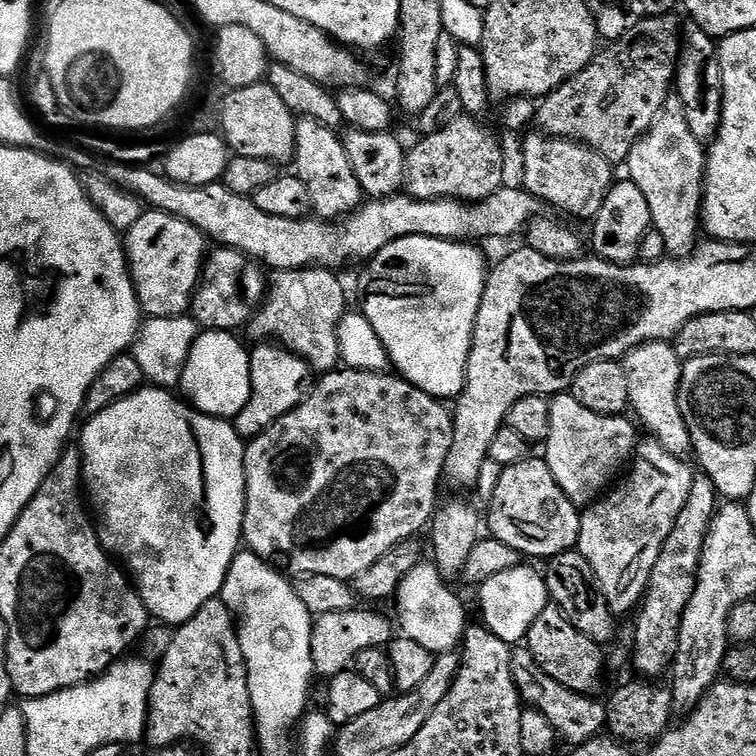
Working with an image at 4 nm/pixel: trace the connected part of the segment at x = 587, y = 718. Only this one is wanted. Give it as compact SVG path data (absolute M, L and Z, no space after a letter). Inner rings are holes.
M520 646L512 654L512 673L516 688L520 691L520 699L529 708L536 708L546 718L550 718L550 726L554 726L557 737L561 741L569 740L569 745L579 746L593 739L597 734L605 731L608 723L608 709L603 703L600 704L591 695L583 692L575 692L562 682L554 682L538 662L530 654L527 646Z

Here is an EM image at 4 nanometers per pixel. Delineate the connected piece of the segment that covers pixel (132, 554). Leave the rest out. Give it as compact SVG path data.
M155 386L141 387L139 392L131 392L130 395L122 397L121 400L114 402L106 410L95 413L89 419L92 421L84 429L81 427L78 432L78 440L80 436L78 447L81 456L84 457L82 484L86 489L87 499L90 501L94 512L94 507L96 507L97 513L95 512L95 515L98 517L100 545L104 547L105 552L126 565L127 571L134 581L136 591L139 592L144 605L148 607L149 617L156 619L157 616L160 619L157 621L164 626L184 624L190 618L194 618L194 614L198 614L198 610L202 610L202 606L206 606L206 602L219 597L226 574L232 565L232 560L241 547L244 530L245 441L236 433L235 427L229 421L219 420L218 417L208 416L204 412L197 412L183 399L180 399L181 401L175 400L172 395L171 391Z

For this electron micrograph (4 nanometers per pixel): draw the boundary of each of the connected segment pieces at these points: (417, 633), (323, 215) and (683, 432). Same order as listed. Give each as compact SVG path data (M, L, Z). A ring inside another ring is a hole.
M421 562L402 578L394 597L396 612L400 615L399 631L434 654L457 651L464 639L464 630L470 624L463 602L448 589L448 584L435 563Z
M309 116L299 117L296 122L295 164L294 175L306 182L306 190L310 190L312 206L319 219L335 222L349 216L365 199L358 174L354 174L354 166L350 166L350 158L337 129L322 126L322 122Z
M652 340L630 350L622 363L626 370L626 382L630 386L628 402L631 411L636 411L635 419L648 427L647 435L657 440L667 452L687 457L692 452L692 439L680 409L680 379L684 366L675 347L667 340Z

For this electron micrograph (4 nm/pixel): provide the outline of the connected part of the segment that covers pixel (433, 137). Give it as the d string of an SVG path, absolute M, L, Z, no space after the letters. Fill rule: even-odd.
M467 114L444 129L420 138L408 152L407 195L415 200L462 200L479 202L505 187L504 152L488 128Z

